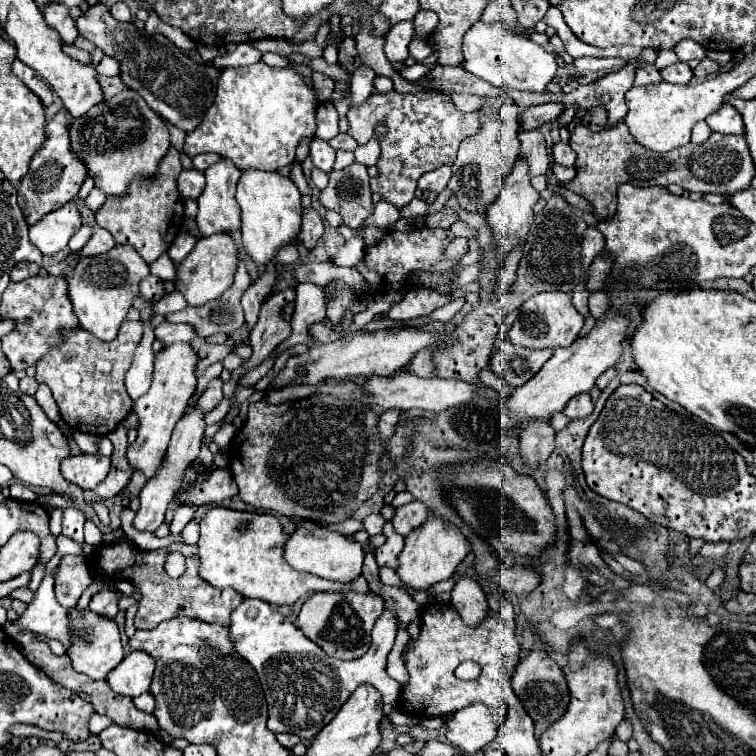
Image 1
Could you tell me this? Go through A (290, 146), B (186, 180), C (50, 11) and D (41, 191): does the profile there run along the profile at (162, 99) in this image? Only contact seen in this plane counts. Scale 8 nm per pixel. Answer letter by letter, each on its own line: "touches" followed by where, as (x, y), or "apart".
A: touches (211, 104)
B: apart
C: touches (76, 28)
D: apart

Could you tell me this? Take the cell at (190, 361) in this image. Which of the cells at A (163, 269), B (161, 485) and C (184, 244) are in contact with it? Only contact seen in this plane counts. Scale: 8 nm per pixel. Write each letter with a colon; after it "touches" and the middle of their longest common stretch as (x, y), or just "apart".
A: apart
B: touches (167, 446)
C: apart

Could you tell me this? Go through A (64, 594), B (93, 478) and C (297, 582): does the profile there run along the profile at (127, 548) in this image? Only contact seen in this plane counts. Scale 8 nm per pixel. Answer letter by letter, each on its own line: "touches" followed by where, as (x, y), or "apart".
A: touches (90, 568)
B: apart
C: touches (212, 585)

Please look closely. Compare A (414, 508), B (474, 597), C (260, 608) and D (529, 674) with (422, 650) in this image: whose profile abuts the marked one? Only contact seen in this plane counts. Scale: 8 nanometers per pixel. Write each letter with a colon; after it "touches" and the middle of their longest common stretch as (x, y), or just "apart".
A: apart
B: touches (463, 622)
C: touches (399, 696)
D: touches (515, 668)

